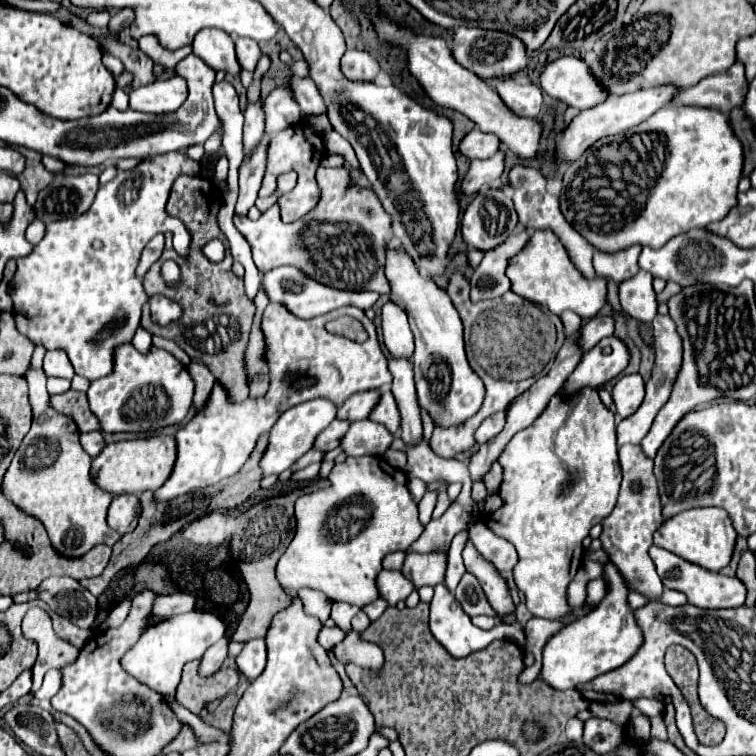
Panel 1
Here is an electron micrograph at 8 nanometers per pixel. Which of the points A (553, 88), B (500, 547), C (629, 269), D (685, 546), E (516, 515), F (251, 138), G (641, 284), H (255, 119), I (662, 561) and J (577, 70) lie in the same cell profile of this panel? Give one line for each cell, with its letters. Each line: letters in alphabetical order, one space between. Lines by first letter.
A J
B
C
D
E
F H
G
I

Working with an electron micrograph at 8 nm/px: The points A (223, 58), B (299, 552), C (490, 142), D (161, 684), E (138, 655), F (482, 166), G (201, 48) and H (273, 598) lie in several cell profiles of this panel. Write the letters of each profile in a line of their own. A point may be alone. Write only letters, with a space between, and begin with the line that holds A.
A G
B
C
D E
F
H

